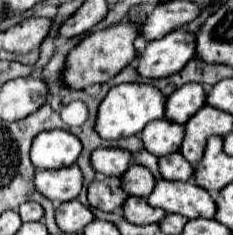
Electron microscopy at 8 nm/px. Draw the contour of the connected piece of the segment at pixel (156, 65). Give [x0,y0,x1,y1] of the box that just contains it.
[137,29,195,79]

